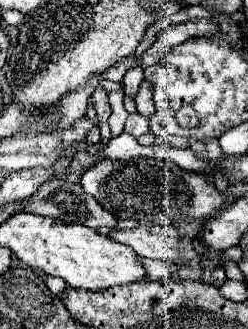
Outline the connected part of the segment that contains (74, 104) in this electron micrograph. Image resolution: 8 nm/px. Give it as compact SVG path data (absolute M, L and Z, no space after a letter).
M108 72L102 74L102 76L94 76L86 88L80 88L80 90L76 90L76 92L72 92L72 94L68 94L68 96L64 98L64 102L62 102L62 114L64 114L64 118L56 124L56 130L70 128L80 116L84 116L88 98L90 98L92 92L96 90L98 82L104 80L104 78L108 80Z

